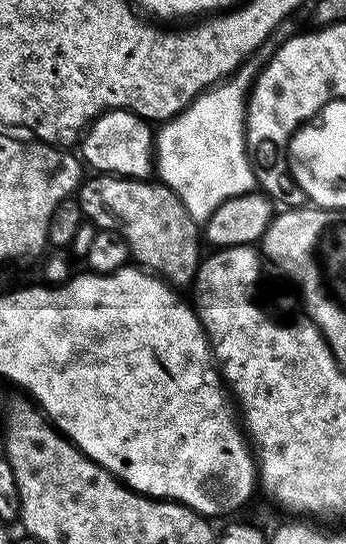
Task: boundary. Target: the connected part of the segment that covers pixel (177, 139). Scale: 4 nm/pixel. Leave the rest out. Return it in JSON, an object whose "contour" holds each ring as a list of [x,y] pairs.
{"contour":[[[296,19],[281,20],[271,34],[255,51],[244,60],[232,74],[225,77],[219,84],[212,88],[206,88],[201,95],[196,96],[181,113],[166,120],[155,132],[155,176],[158,176],[164,187],[172,190],[183,202],[187,214],[198,222],[209,219],[223,202],[227,202],[236,196],[242,196],[245,192],[252,192],[255,188],[253,164],[249,161],[249,150],[245,147],[245,114],[247,111],[247,97],[253,90],[253,81],[256,80],[265,63],[277,53],[277,48],[283,46],[292,36],[298,35]]]}

